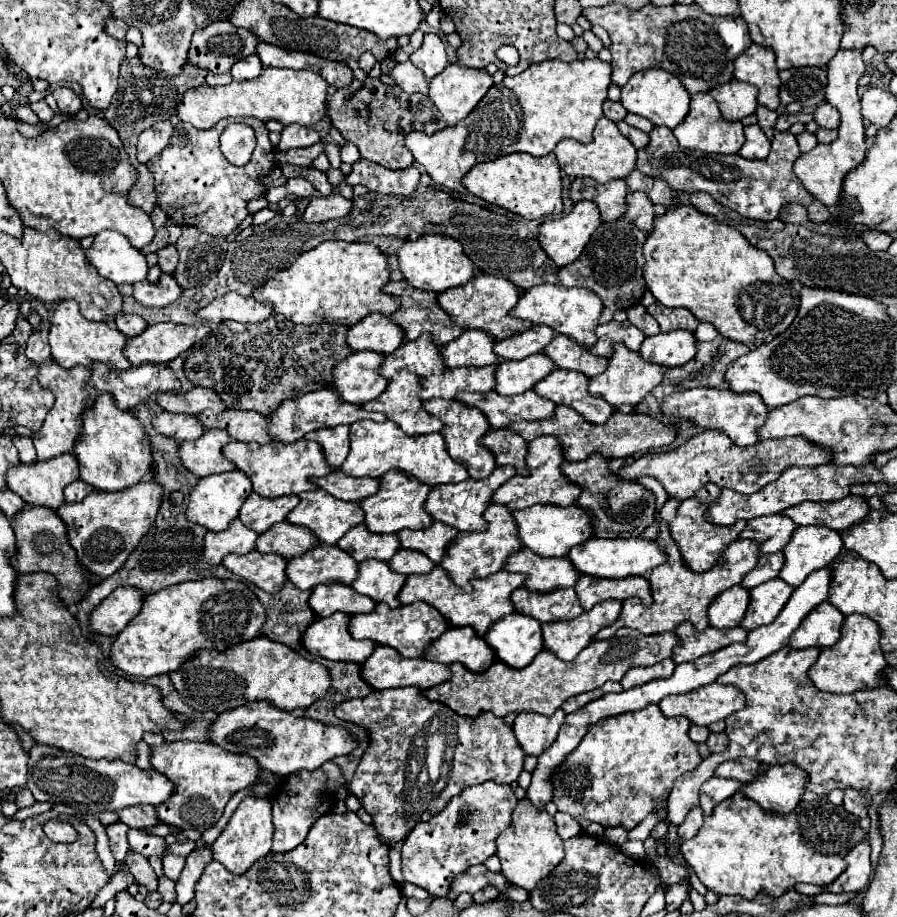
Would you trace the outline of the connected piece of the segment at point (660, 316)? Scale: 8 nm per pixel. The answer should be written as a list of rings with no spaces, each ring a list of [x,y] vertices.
[[[655,301],[653,305],[647,307],[647,311],[657,319],[657,323],[661,325],[661,331],[675,331],[675,329],[695,331],[699,325],[699,321],[687,309],[669,309]]]

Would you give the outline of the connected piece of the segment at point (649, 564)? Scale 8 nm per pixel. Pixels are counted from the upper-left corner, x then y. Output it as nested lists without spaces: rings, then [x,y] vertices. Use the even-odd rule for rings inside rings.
[[[591,537],[589,541],[571,547],[567,553],[567,559],[573,563],[573,567],[581,575],[599,577],[599,579],[623,579],[623,577],[643,575],[643,573],[655,569],[667,557],[665,557],[665,553],[661,553],[661,549],[655,541],[647,541],[643,537],[631,537],[631,539],[597,539],[597,537]]]

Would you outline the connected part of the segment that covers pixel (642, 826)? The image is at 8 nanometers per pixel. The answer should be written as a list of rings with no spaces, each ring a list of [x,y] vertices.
[[[651,813],[649,817],[646,817],[635,829],[629,831],[629,839],[639,839],[639,841],[645,841],[650,836],[655,823],[659,821],[659,817],[655,813]]]

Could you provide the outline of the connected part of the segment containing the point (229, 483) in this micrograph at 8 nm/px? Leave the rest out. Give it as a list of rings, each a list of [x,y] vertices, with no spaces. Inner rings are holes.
[[[233,469],[229,473],[201,477],[191,491],[189,505],[187,505],[187,511],[185,511],[187,519],[191,523],[203,525],[207,531],[223,531],[223,529],[227,529],[229,521],[233,521],[237,517],[239,507],[243,505],[243,501],[247,499],[247,495],[251,491],[253,491],[251,481],[247,481],[247,477],[237,469]]]

